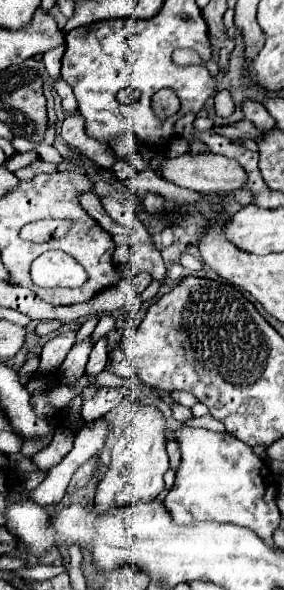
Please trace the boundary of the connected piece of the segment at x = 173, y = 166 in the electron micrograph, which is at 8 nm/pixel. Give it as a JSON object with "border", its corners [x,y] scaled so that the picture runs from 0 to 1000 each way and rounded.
{"border":[[[718,259],[718,261],[641,261],[641,264],[577,264],[563,271],[563,281],[556,281],[556,295],[634,315],[634,319],[662,319],[662,322],[683,322],[683,325],[704,325],[704,329],[796,329],[796,325],[824,325],[824,322],[845,322],[859,319],[859,308],[866,308],[866,292],[852,288],[852,281],[838,281],[838,275],[792,264],[764,261]]]}

